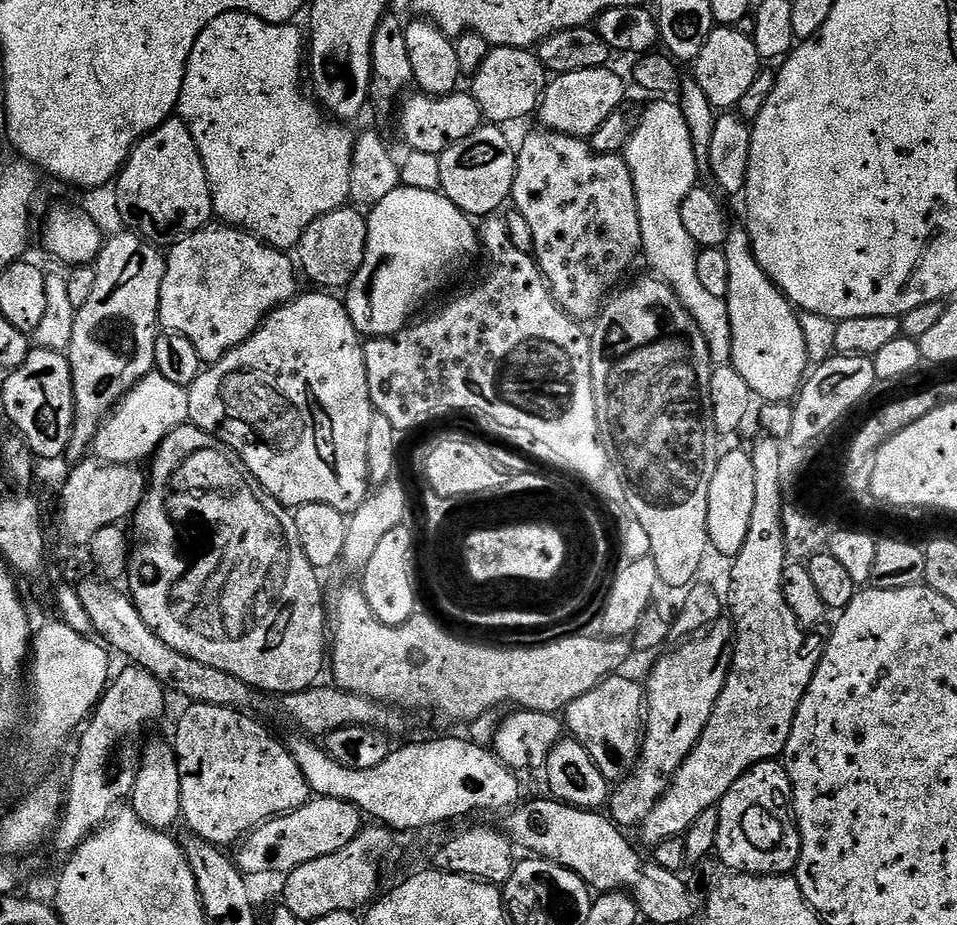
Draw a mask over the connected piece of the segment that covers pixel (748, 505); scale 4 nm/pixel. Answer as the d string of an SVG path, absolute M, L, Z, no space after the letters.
M736 448L733 452L725 451L714 470L714 478L710 478L710 498L706 506L706 526L708 542L713 549L723 555L734 558L742 550L746 542L746 534L750 530L750 514L754 514L754 462L751 451Z

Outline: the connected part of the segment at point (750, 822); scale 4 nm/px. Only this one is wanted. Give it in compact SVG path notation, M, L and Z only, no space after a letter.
M779 759L763 760L755 764L749 772L742 774L734 786L719 802L718 838L715 855L719 863L728 867L732 874L745 876L787 876L795 873L800 857L800 832L792 810L792 783L788 772Z

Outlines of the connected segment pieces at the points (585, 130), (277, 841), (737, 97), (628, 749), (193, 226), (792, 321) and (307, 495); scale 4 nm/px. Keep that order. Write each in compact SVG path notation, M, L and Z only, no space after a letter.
M605 66L594 70L574 70L549 79L538 109L538 117L544 123L541 125L549 132L591 138L598 126L602 126L610 114L621 111L623 105L620 103L624 100L624 80L610 69Z
M325 796L312 798L298 810L275 816L252 829L245 839L239 841L234 863L248 878L264 876L267 872L287 874L306 862L314 862L314 858L326 858L342 850L354 842L361 827L362 813L353 804Z
M736 26L713 27L710 38L706 38L706 46L702 46L702 54L698 54L694 61L694 78L717 110L735 109L742 98L746 98L750 86L754 86L754 78L758 78L762 71L762 61L751 35L740 31L744 30Z
M625 674L604 677L594 690L586 690L582 698L574 698L562 713L567 735L576 740L610 782L619 782L629 776L640 759L640 745L646 719L646 688Z
M179 118L162 122L162 126L133 146L114 181L115 188L116 208L124 219L123 227L157 246L171 246L183 236L207 228L214 216L206 166L202 166L198 146L186 122Z
M729 227L722 247L730 265L730 286L726 297L732 335L730 363L742 378L746 378L753 397L760 399L761 396L761 401L770 404L791 401L799 393L810 368L797 309L764 273L762 266L758 266L747 227Z
M324 290L311 291L301 291L281 308L274 309L249 340L242 342L234 350L230 350L218 363L207 365L201 371L200 377L194 383L187 385L190 398L188 418L195 428L200 428L206 434L218 438L223 444L230 446L230 450L237 452L242 458L242 462L246 462L252 477L285 508L295 510L301 508L303 504L325 504L334 506L334 510L339 512L351 514L356 512L370 495L366 438L370 438L370 422L374 409L370 398L370 386L366 378L364 346L354 322L350 322L350 314L345 301L343 299L335 300L332 297L335 295Z

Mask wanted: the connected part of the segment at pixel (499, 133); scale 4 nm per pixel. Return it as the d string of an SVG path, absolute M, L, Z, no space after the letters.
M491 122L485 123L474 130L470 138L462 138L462 142L450 146L439 155L442 166L440 191L470 218L487 218L499 213L504 203L509 203L516 177L518 152L504 132L507 131L503 127Z

